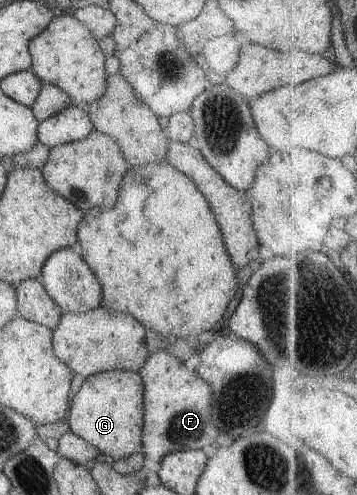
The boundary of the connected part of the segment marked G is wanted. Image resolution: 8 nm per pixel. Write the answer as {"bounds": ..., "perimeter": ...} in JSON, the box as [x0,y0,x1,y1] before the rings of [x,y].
{"bounds":[68,370,143,460],"perimeter":[[[109,370],[88,375],[68,407],[69,431],[113,460],[141,452],[143,386],[139,372]]]}

